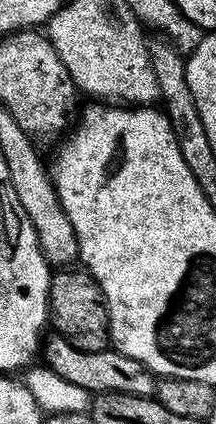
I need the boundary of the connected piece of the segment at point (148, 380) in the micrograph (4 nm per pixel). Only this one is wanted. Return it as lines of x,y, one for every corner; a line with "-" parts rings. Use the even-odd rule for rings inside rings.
49,332
43,338
43,358
44,354
43,362
46,367
54,370
68,383
88,390
90,395
123,392
131,396
154,397
155,375
153,371
148,370
143,364
139,364
139,360
131,360
131,356
122,354
116,348
99,352
83,352
71,344
67,344
67,340
63,340
63,336

